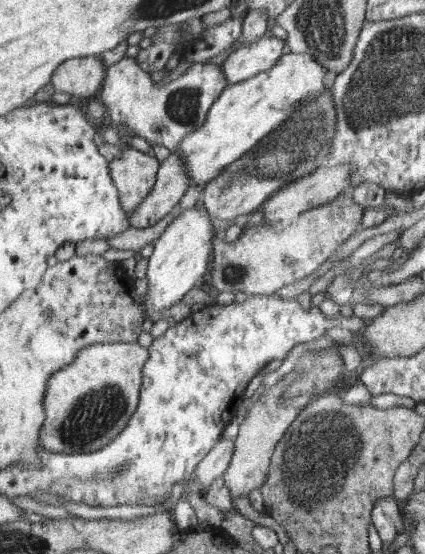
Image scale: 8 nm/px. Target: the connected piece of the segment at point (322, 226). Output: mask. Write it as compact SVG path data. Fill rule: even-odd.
M346 188L332 201L312 208L310 212L304 212L298 222L286 226L288 234L292 232L292 238L286 238L286 230L278 232L272 226L260 228L258 224L258 228L252 227L252 230L231 243L214 240L216 258L211 274L214 293L243 292L248 298L254 295L274 295L276 290L314 274L334 254L338 245L357 231L358 224L361 224L362 210L363 206L352 200L351 188ZM270 232L278 234L280 238L270 238Z

